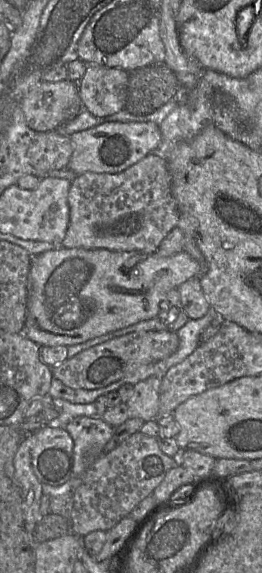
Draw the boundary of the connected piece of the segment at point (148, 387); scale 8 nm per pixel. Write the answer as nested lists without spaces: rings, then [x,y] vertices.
[[[151,376],[133,385],[134,393],[126,403],[129,409],[129,418],[136,417],[146,422],[159,417],[161,380],[162,377]]]

